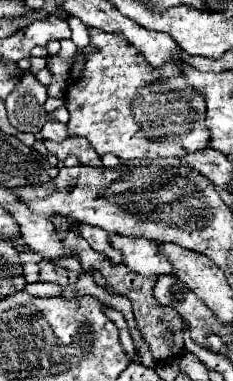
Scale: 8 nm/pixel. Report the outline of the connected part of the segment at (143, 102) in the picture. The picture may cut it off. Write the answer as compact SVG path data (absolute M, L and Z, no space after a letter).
M90 28L90 36L92 36L92 40L90 40L88 48L76 52L74 66L72 66L72 72L70 72L70 82L68 82L68 92L66 92L66 96L68 96L68 112L70 112L68 136L84 136L100 156L112 152L112 154L116 154L116 156L122 158L122 160L134 160L134 158L150 158L150 160L152 160L152 158L160 158L160 156L164 156L164 158L166 158L166 156L184 156L184 154L188 154L188 152L196 152L196 150L202 150L202 148L208 146L210 136L208 136L206 124L200 124L200 120L204 120L204 112L206 112L206 110L204 110L204 98L202 98L198 92L194 92L194 90L184 82L184 78L182 78L180 70L176 68L176 64L170 62L170 64L164 64L162 68L152 68L152 66L146 62L146 58L144 58L136 48L132 48L122 36L118 36L118 34L108 34L108 32L100 32L100 30L96 30L96 28Z

